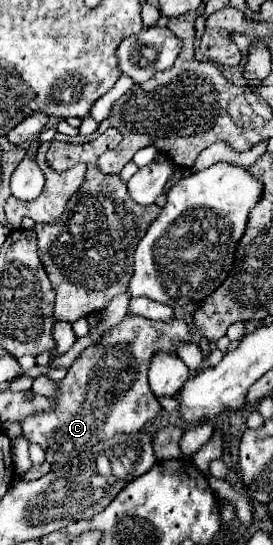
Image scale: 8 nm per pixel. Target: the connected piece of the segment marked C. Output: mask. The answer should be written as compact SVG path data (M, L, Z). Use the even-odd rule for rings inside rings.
M128 313L118 325L78 355L68 369L68 375L58 383L60 395L54 397L56 407L28 417L22 423L24 437L30 443L40 443L44 447L48 463L64 465L80 451L86 451L100 441L112 439L118 433L140 431L162 411L158 399L150 393L148 367L154 355L176 353L174 341L190 341L190 325L184 319L150 321Z

